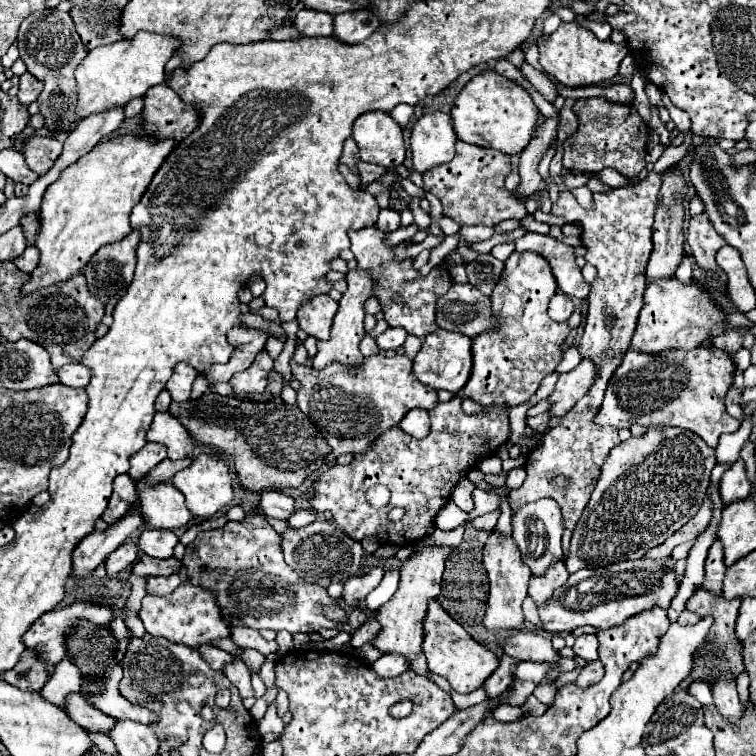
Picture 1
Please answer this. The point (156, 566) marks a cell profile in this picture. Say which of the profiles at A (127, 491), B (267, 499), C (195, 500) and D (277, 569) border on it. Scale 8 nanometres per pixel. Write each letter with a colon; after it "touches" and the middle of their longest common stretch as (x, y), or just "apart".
A: apart
B: apart
C: apart
D: touches (167, 575)

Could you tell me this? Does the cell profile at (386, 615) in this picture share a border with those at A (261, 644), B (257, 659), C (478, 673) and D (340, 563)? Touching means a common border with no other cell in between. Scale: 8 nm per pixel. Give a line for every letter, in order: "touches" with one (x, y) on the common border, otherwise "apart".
A: apart
B: apart
C: touches (423, 622)
D: apart

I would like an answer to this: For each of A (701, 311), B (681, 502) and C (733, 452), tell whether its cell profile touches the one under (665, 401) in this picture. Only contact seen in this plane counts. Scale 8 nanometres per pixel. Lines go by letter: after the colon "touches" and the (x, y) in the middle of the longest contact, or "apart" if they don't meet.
A: touches (664, 349)
B: touches (701, 439)
C: touches (727, 432)

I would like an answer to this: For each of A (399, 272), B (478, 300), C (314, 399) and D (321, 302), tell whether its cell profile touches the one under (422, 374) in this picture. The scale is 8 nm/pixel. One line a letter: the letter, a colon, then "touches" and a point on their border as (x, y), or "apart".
A: touches (431, 332)
B: touches (456, 331)
C: touches (419, 379)
D: apart

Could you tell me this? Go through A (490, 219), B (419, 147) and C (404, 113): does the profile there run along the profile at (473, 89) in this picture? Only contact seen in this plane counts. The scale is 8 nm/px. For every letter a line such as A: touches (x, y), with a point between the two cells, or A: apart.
A: touches (483, 147)
B: touches (452, 127)
C: apart

